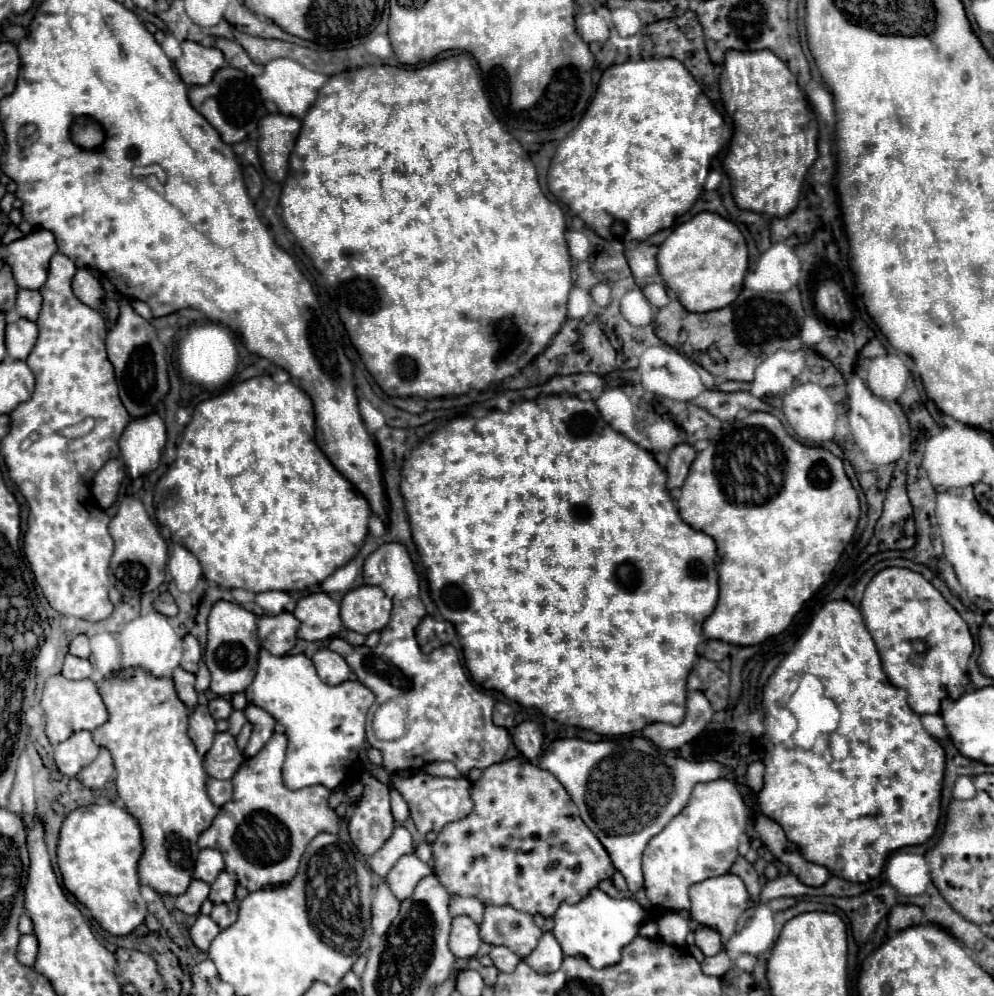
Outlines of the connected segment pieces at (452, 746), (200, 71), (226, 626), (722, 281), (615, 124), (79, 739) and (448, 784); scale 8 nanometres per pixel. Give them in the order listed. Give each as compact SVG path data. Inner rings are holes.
M384 543L370 553L364 561L364 583L378 583L394 601L392 619L380 631L380 643L376 647L354 647L344 639L334 637L328 647L348 659L350 669L358 675L358 681L374 693L378 705L404 695L408 709L408 731L404 737L396 741L376 739L372 731L374 713L368 713L366 737L372 747L380 749L384 769L396 773L420 769L434 761L450 761L460 773L468 775L470 769L486 769L500 763L510 745L510 735L504 727L492 723L494 699L468 681L452 645L442 645L430 653L420 651L414 629L426 615L426 609L418 595L418 575L406 547L400 543Z
M184 41L182 57L176 59L174 65L180 71L182 81L188 87L194 87L194 85L208 85L214 73L226 65L226 59L220 49L204 47L194 41Z
M216 601L212 605L212 611L208 615L208 645L204 651L204 663L210 669L210 675L212 675L210 691L216 697L242 693L252 683L252 677L258 665L258 653L260 653L256 621L258 617L252 611L246 611L238 603Z
M702 211L678 225L658 251L658 269L678 301L694 313L706 313L730 305L742 291L748 269L748 249L740 229L718 213Z
M648 57L612 65L602 73L596 95L578 127L558 145L548 171L548 189L600 237L644 241L660 229L672 227L676 217L684 215L700 197L714 155L733 135L726 132L727 127L680 61Z
M78 731L54 749L54 759L64 775L74 777L82 767L90 765L96 759L98 751L100 747L92 741L92 733Z
M412 773L412 777L408 777L408 779L394 775L392 787L408 803L410 817L414 819L416 829L422 835L430 833L430 831L440 833L444 825L466 817L474 807L472 799L470 799L470 781L468 779L448 779L448 777L434 777L428 773Z

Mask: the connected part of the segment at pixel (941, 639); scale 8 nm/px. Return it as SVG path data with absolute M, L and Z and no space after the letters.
M888 567L874 575L874 579L868 583L860 609L864 615L864 623L868 625L868 631L876 641L884 673L888 675L894 687L904 687L904 691L908 693L906 703L914 713L940 713L940 703L944 697L956 699L964 693L962 679L966 675L968 659L974 649L972 635L958 611L946 603L946 599L940 595L938 589L932 587L930 581L926 581L920 573L914 573L910 569Z

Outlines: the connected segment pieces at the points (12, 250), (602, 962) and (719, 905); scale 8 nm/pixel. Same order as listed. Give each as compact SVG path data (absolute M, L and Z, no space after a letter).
M34 231L14 243L8 245L8 257L4 259L8 265L12 265L12 273L16 277L16 283L20 285L20 289L40 289L46 281L48 275L48 263L50 257L58 251L56 247L56 237L48 231Z
M596 887L576 905L560 905L560 909L554 915L552 935L560 943L564 955L584 957L592 967L602 969L620 961L622 949L638 935L638 929L644 923L644 919L646 911L634 897L616 899Z
M726 873L726 875L720 875L720 877L712 877L712 879L706 879L702 883L692 885L692 889L690 889L690 901L692 901L690 917L694 921L698 921L700 925L718 931L720 937L722 937L724 947L730 941L730 937L734 935L734 931L736 931L736 923L738 923L740 915L750 905L750 897L746 893L744 881L740 881L740 877L736 877L732 873Z

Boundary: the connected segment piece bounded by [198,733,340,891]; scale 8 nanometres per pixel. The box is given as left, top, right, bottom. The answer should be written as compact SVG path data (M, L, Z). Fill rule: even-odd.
M274 733L256 757L250 757L240 765L240 769L232 777L232 785L234 785L232 801L228 801L228 805L220 807L212 825L198 839L200 849L210 847L210 849L218 849L222 853L226 871L234 871L238 877L238 883L242 887L246 887L248 891L258 891L262 887L270 887L276 883L288 883L296 875L300 857L302 857L306 845L312 841L312 837L322 831L336 833L340 827L338 815L328 807L330 791L326 787L314 785L314 787L304 787L298 791L290 791L284 787L282 773L280 773L284 755L286 755L286 735Z

